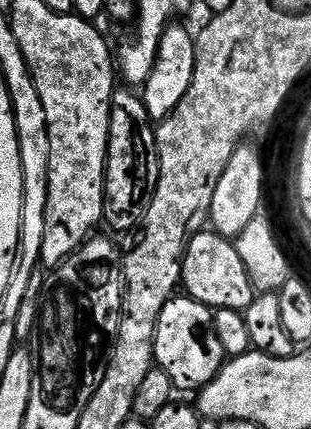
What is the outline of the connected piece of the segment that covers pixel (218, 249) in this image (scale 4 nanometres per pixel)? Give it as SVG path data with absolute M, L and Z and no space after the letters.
M211 229L195 233L182 258L181 284L185 294L212 309L245 312L254 301L256 290L235 244Z

